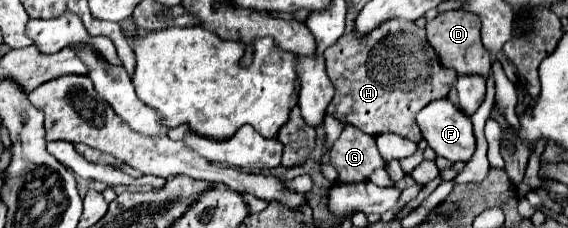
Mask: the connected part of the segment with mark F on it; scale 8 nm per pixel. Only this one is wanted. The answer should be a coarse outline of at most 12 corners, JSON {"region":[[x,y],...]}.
{"region":[[448,97],[416,115],[422,137],[450,163],[476,149],[472,121]]}

